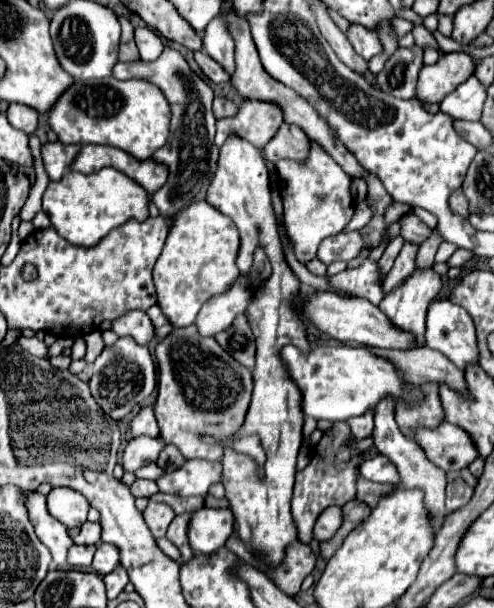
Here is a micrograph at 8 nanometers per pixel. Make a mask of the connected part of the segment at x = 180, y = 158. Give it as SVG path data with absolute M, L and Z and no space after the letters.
M167 46L163 50L163 54L153 62L137 60L137 62L115 64L113 76L117 80L127 80L127 78L147 80L147 82L159 86L171 104L173 118L171 118L169 140L163 148L159 148L153 154L153 160L157 160L169 168L169 178L157 190L157 194L153 194L153 204L173 224L173 216L179 212L179 208L185 208L187 204L191 204L197 198L197 194L205 186L209 186L211 176L217 170L219 148L213 142L213 138L215 138L215 116L211 110L213 90L189 68L185 58L171 46Z

